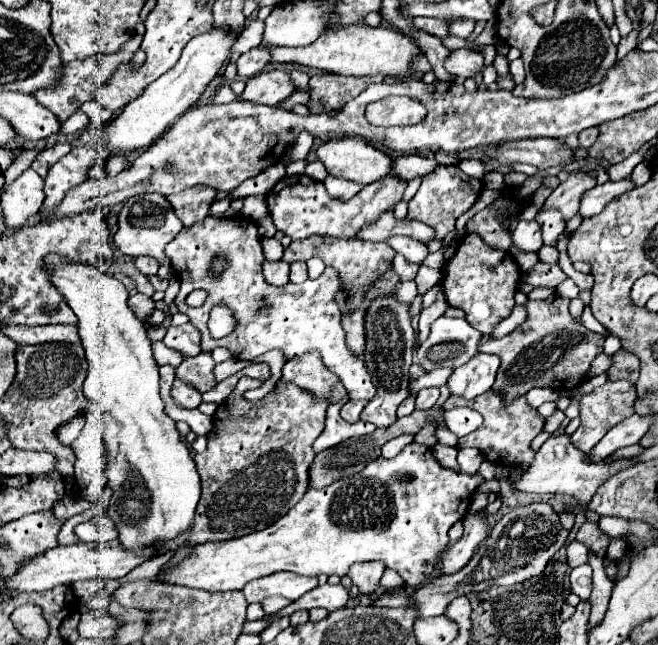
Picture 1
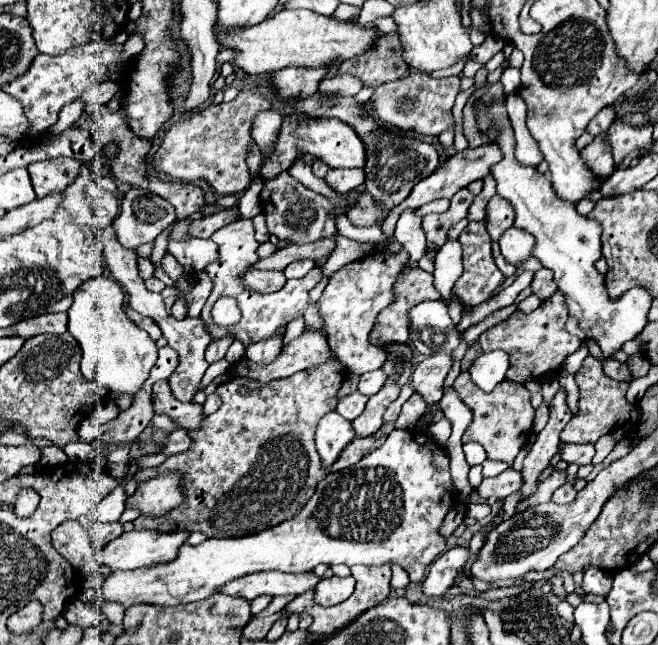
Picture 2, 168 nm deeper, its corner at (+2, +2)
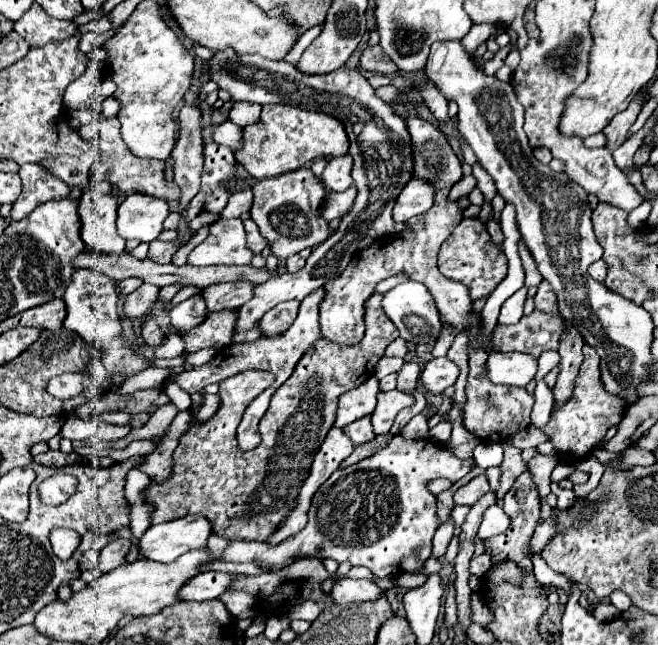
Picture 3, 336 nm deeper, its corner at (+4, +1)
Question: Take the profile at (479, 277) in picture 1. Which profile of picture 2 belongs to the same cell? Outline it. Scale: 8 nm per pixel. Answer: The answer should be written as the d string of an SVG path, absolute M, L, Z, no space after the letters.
M470 222L466 230L460 234L458 242L462 244L462 262L464 262L464 272L454 284L454 294L460 298L462 304L466 306L476 306L494 296L494 292L504 284L506 276L498 270L494 256L492 256L492 242L488 238L488 232L484 230L484 222Z

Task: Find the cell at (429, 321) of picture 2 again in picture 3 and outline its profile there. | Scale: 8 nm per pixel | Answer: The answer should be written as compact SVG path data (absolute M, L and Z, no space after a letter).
M416 281L398 283L394 289L390 289L384 295L382 309L388 315L388 319L398 327L400 337L406 343L434 345L434 341L438 339L438 331L442 331L442 325L440 325L440 319L438 319L438 309L434 305L434 299L430 299L430 293L426 291L426 287L422 287L422 283L416 283Z

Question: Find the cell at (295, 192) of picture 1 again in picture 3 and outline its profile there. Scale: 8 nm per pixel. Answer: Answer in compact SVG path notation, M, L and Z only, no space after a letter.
M302 167L298 171L278 175L272 179L262 179L254 183L254 205L250 209L252 221L258 225L262 237L268 241L272 255L276 255L280 261L288 259L294 253L300 253L306 247L316 247L322 243L330 231L328 227L318 227L320 213L318 207L314 207L312 193L318 193L318 179L312 177L312 171Z

